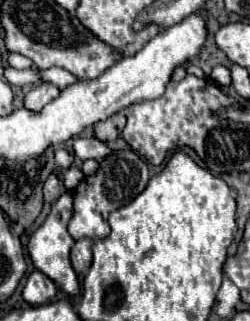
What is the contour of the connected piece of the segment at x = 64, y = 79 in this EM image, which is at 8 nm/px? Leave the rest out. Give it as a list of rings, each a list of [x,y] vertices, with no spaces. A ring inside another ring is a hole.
[[[49,68],[49,70],[37,70],[37,72],[39,72],[43,82],[51,82],[51,84],[59,86],[61,90],[75,82],[75,76],[67,70],[61,70],[61,68]]]

